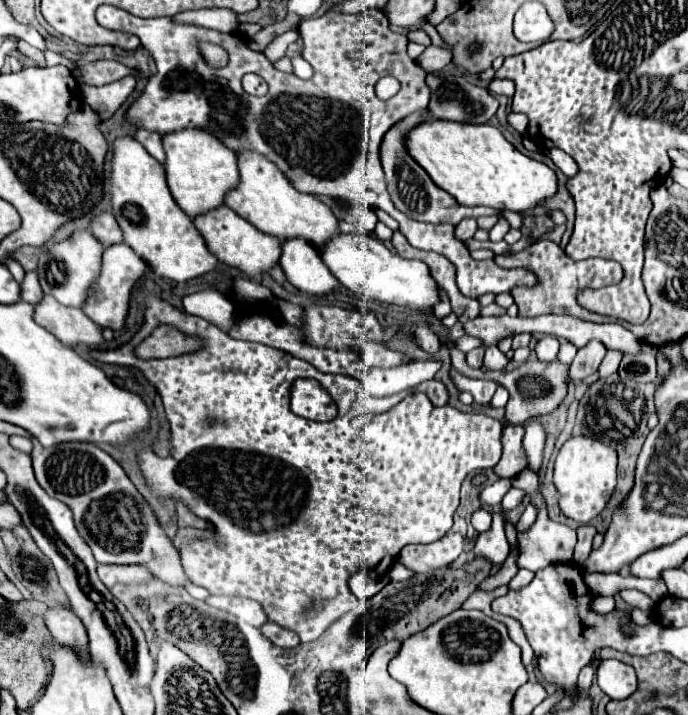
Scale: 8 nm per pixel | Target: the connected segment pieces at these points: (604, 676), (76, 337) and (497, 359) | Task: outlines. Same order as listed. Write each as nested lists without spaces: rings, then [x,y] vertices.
[[[601,661],[597,669],[597,683],[611,699],[625,699],[637,689],[635,669],[621,661]]]
[[[43,295],[41,303],[37,303],[33,319],[53,333],[63,345],[87,345],[95,347],[103,343],[101,327],[97,327],[93,321],[85,317],[81,309],[65,307],[53,299],[53,295]]]
[[[491,345],[491,347],[485,349],[485,363],[483,365],[487,369],[491,369],[491,371],[503,371],[507,363],[509,363],[509,359],[495,345]]]

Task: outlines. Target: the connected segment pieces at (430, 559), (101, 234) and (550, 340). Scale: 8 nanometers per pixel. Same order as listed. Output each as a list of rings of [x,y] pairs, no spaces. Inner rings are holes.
[[[447,533],[441,539],[427,544],[409,544],[399,553],[401,563],[417,573],[433,573],[435,569],[451,565],[461,551],[471,551],[477,539],[461,533]]]
[[[103,211],[103,213],[99,213],[97,217],[93,217],[93,221],[91,221],[91,233],[93,233],[105,247],[123,241],[121,229],[119,229],[115,217],[113,217],[109,211]]]
[[[541,335],[537,345],[535,345],[535,353],[539,361],[553,361],[557,357],[559,351],[559,341],[553,335]]]

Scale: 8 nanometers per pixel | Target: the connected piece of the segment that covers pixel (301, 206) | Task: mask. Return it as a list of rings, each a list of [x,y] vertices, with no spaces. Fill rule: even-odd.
[[[255,151],[237,153],[239,159],[239,183],[225,195],[225,205],[255,225],[259,231],[267,235],[275,235],[281,241],[291,237],[303,237],[315,247],[325,245],[333,233],[337,233],[337,217],[319,201],[319,197],[297,191],[289,179],[279,171],[279,167],[267,157]]]

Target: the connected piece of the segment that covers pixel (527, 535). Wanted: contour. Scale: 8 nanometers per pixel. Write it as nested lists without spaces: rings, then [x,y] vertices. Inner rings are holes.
[[[541,505],[535,525],[517,533],[517,567],[537,573],[547,565],[565,563],[573,557],[575,543],[575,531],[551,521],[547,517],[547,509]]]

